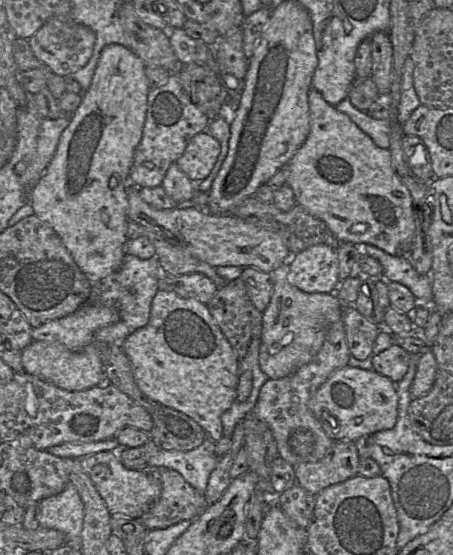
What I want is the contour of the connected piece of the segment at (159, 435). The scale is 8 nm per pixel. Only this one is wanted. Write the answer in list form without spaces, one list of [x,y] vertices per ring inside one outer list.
[[[157,404],[151,418],[153,426],[149,437],[159,449],[190,451],[201,445],[206,437],[198,423],[172,408]]]

